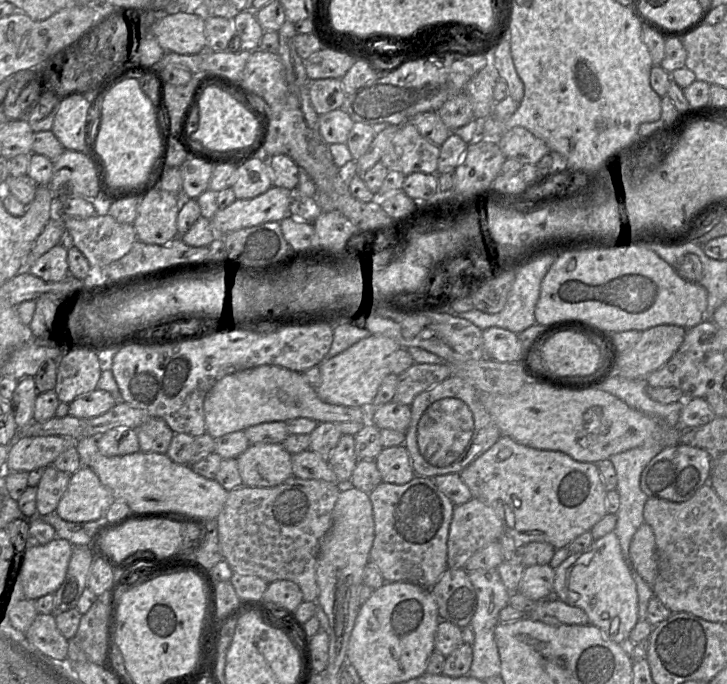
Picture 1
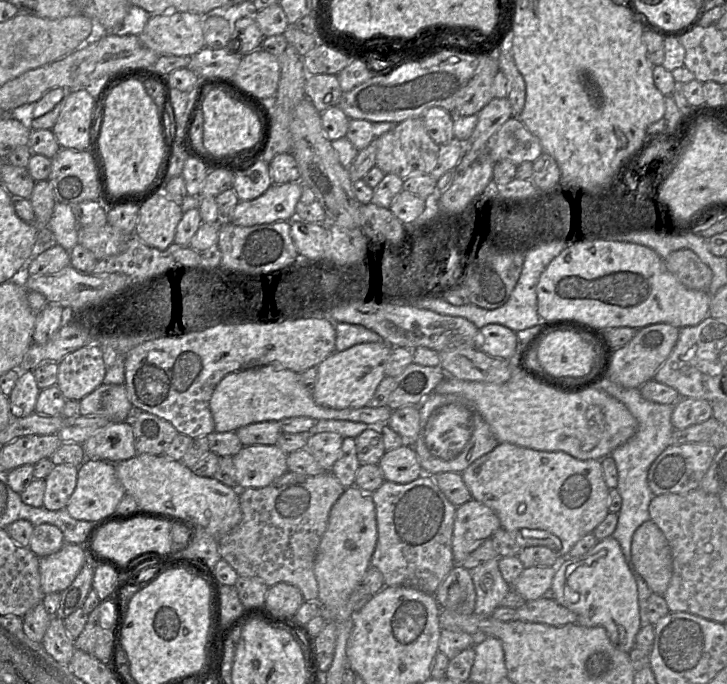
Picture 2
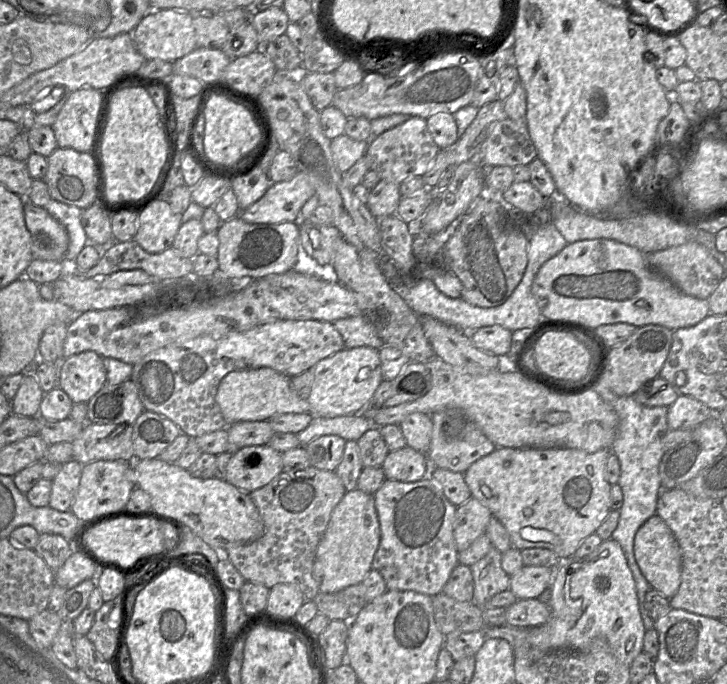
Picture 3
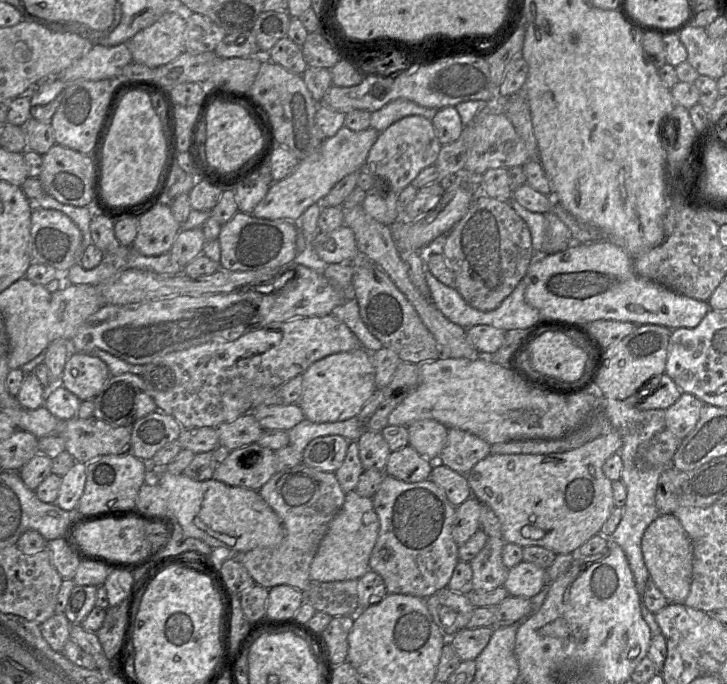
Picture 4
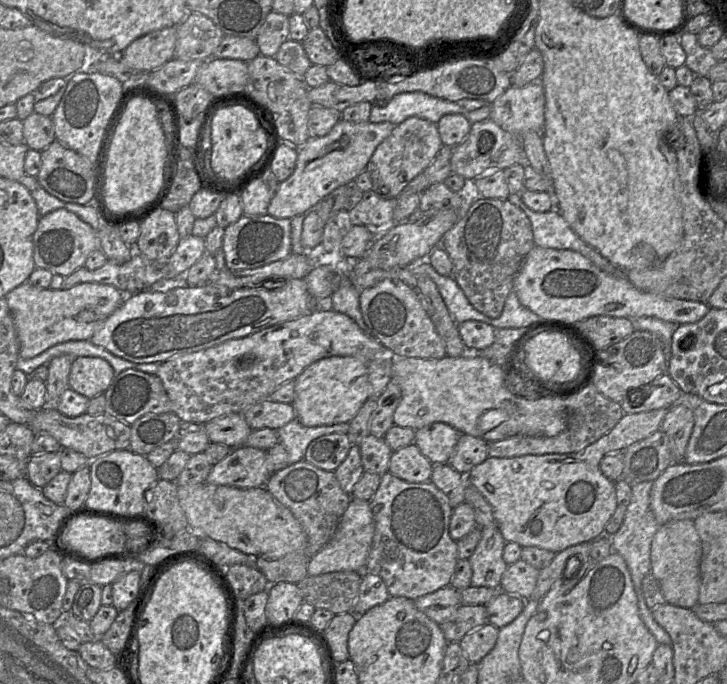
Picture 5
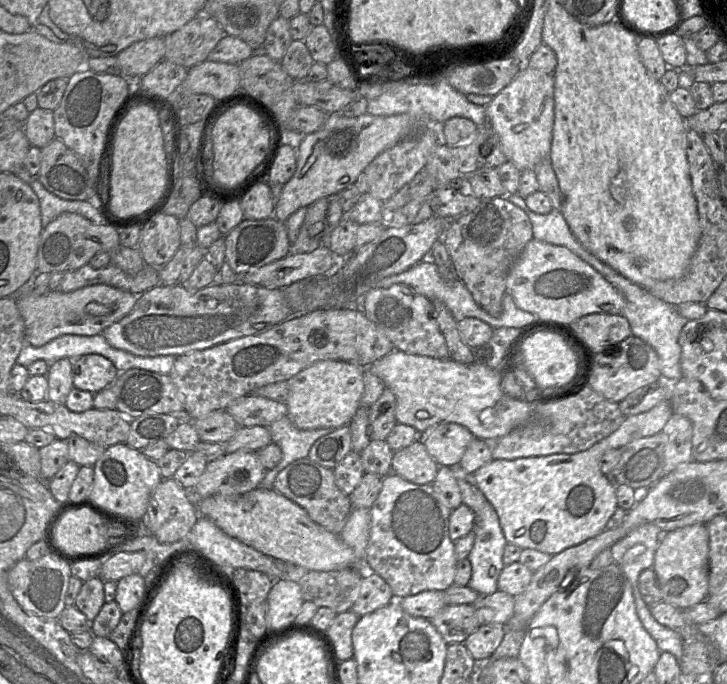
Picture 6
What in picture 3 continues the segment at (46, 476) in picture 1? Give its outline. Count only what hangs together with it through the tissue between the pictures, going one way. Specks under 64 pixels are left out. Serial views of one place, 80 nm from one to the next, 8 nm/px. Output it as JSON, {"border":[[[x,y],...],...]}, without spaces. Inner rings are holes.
{"border":[[[73,459],[62,464],[60,471],[51,481],[49,507],[60,512],[70,511],[79,487],[82,466]]]}

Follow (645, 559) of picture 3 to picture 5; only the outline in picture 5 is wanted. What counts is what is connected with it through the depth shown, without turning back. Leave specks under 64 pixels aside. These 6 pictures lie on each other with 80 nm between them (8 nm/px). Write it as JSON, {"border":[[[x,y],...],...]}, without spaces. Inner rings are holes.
{"border":[[[693,520],[670,521],[659,526],[651,542],[650,572],[667,603],[689,609],[698,604],[701,556],[701,540]]]}

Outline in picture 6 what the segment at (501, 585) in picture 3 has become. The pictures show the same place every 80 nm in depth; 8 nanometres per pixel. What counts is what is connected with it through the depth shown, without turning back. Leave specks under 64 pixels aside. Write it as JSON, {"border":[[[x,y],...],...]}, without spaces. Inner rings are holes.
{"border":[[[489,502],[475,514],[475,541],[467,557],[472,565],[468,586],[479,595],[488,595],[498,590],[498,578],[505,567],[503,553],[507,540],[497,512]]]}

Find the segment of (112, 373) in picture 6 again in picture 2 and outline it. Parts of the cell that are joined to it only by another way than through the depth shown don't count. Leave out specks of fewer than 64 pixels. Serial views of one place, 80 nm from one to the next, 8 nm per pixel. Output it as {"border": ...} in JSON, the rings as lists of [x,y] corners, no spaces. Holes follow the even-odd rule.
{"border":[[[100,345],[81,347],[58,362],[57,386],[67,400],[80,401],[103,384],[106,365]]]}

